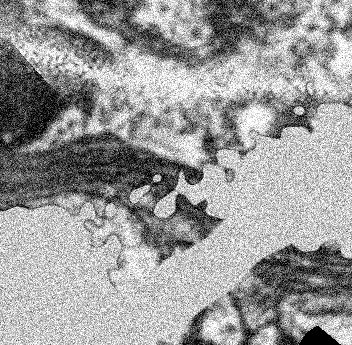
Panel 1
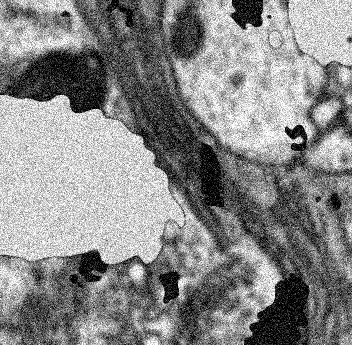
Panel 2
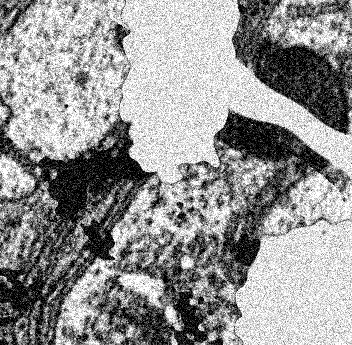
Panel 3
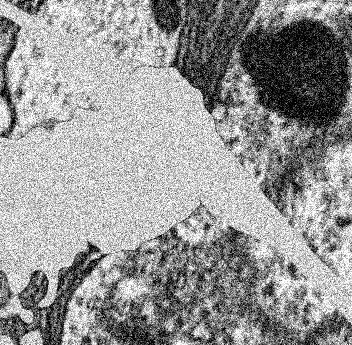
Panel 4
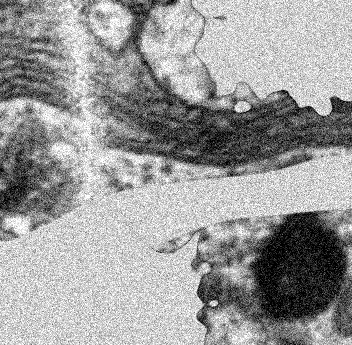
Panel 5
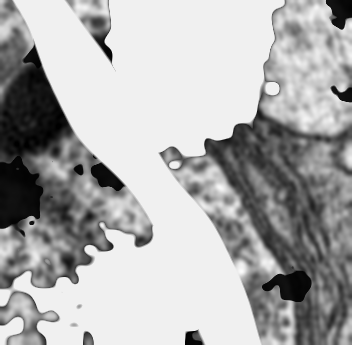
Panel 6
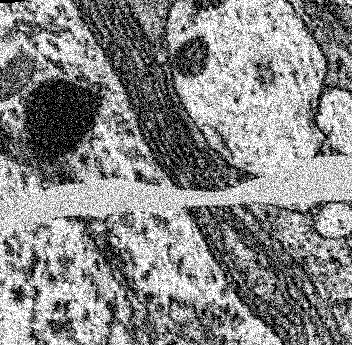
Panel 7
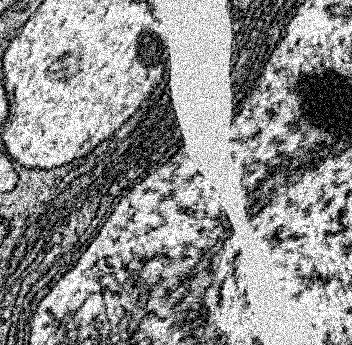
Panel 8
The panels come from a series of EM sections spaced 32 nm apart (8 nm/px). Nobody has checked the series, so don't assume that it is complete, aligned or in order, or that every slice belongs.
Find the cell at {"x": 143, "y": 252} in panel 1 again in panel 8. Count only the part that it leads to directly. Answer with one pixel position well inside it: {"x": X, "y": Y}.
{"x": 126, "y": 20}

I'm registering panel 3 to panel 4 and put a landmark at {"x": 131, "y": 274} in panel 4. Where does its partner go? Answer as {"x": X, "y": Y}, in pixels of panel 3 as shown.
{"x": 126, "y": 270}

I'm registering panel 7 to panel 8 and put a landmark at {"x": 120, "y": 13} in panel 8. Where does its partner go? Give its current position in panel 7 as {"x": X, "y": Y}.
{"x": 226, "y": 20}

